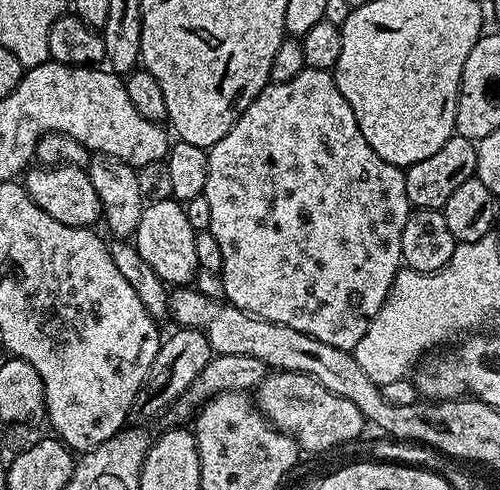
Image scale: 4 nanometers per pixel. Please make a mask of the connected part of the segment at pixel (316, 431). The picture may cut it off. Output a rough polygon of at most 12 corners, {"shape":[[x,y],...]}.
{"shape":[[270,371],[257,410],[318,454],[367,428],[352,402],[307,374]]}

